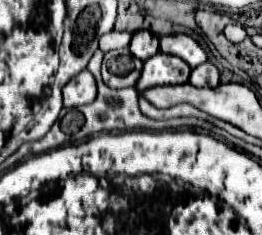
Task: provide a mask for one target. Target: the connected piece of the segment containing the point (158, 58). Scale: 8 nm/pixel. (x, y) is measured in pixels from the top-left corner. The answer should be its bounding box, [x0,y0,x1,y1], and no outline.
[135,52,191,92]

